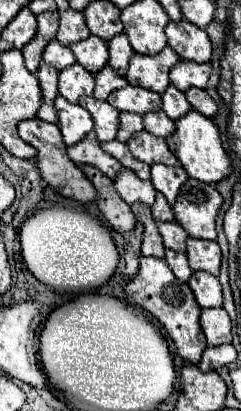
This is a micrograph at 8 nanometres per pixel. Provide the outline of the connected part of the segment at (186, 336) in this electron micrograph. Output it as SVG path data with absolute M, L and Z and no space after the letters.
M142 256L140 272L136 274L136 278L126 288L126 300L130 304L142 306L144 310L148 310L152 316L156 316L160 320L160 324L166 328L168 336L174 340L176 352L186 362L190 362L190 364L198 364L200 362L200 356L206 350L204 332L202 332L200 322L198 322L200 320L200 306L196 304L196 298L194 298L190 286L186 282L180 282L172 274L172 270L168 268L166 260Z

